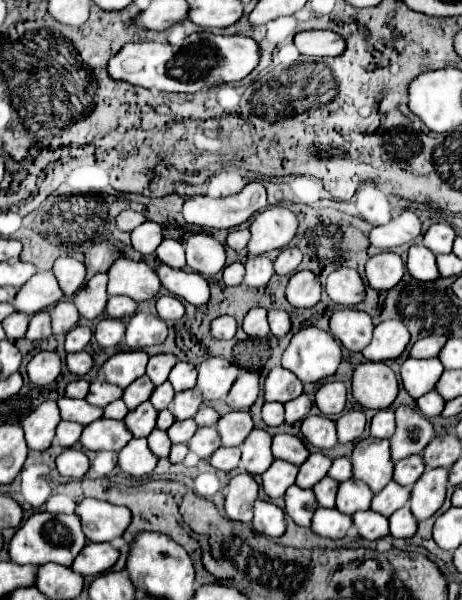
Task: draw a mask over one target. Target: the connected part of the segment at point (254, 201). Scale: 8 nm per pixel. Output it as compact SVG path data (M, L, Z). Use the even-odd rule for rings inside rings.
M248 182L242 192L228 198L186 198L182 214L186 222L202 228L234 228L246 222L254 212L268 206L266 188L262 182Z

